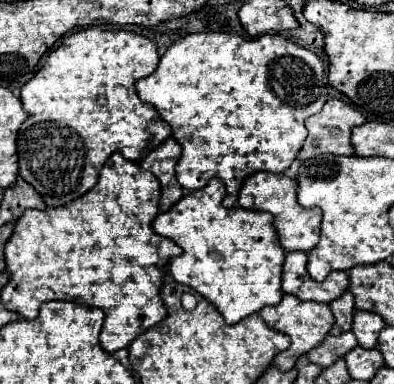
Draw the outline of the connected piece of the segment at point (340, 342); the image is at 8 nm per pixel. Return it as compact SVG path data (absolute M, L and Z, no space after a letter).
M342 332L342 336L332 336L328 334L326 340L322 344L318 344L318 348L312 348L306 356L310 360L314 360L314 364L326 368L330 366L334 360L342 358L346 352L350 352L356 346L356 338L352 336L352 332Z

